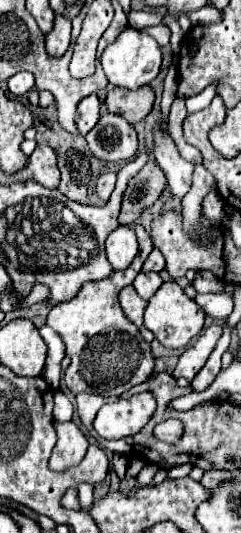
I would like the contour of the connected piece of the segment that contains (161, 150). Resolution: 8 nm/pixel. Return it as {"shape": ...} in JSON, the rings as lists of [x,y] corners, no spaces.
{"shape":[[[161,129],[155,131],[153,155],[157,159],[157,165],[163,169],[167,177],[167,187],[171,189],[171,193],[183,197],[191,189],[193,165],[187,163],[183,157],[179,157],[173,139],[169,135],[163,135]]]}

